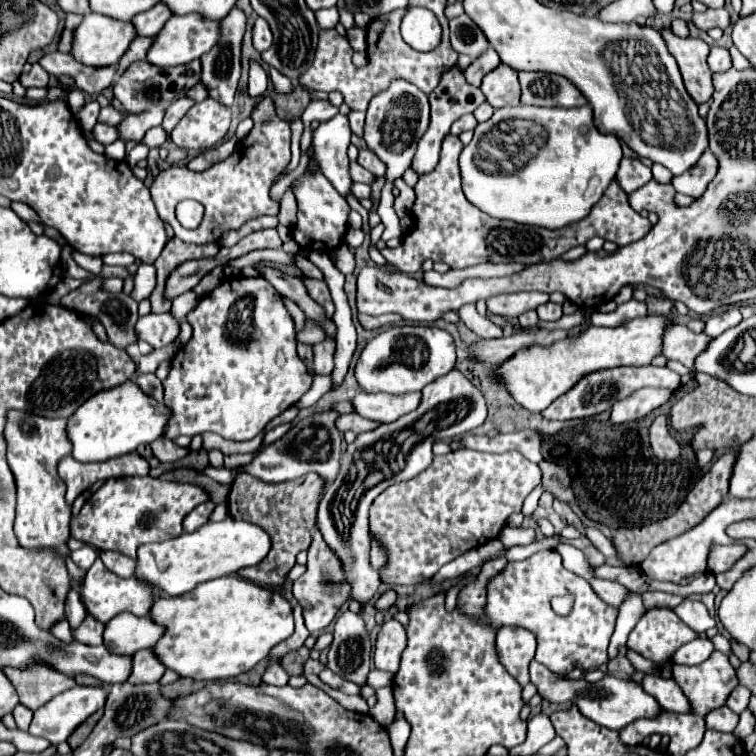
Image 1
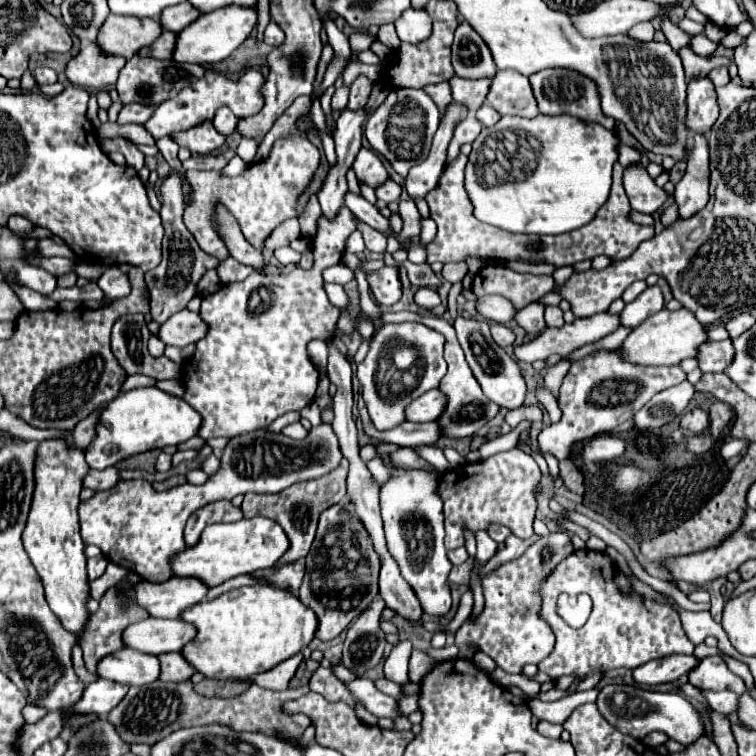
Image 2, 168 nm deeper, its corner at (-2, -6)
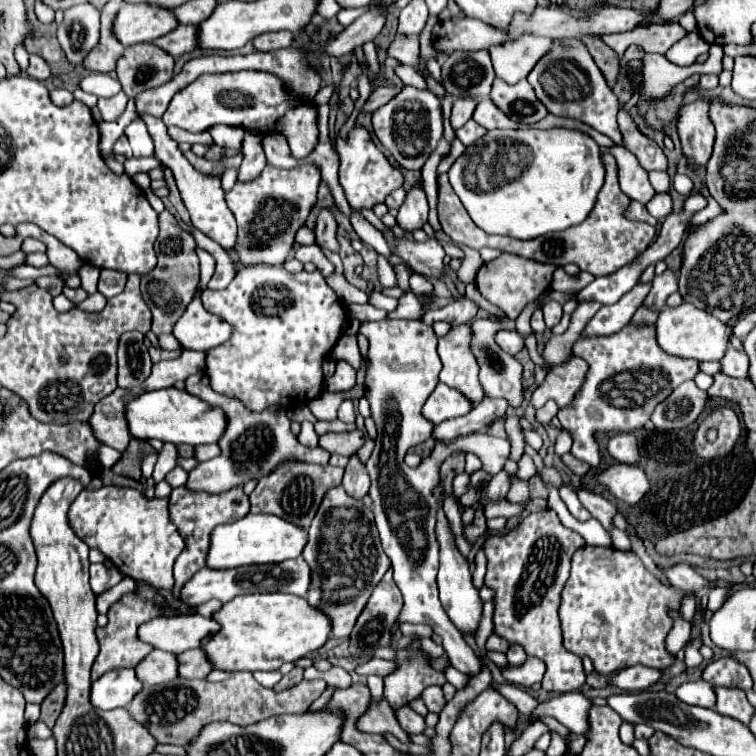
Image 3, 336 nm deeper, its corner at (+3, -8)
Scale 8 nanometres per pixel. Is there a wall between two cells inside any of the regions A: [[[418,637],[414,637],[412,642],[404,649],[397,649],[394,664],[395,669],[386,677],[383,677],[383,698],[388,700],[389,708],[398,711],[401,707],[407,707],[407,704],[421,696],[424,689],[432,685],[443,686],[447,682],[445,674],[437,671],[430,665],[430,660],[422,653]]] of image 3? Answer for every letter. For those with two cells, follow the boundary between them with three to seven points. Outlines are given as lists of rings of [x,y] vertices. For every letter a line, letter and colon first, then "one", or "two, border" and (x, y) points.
A: one

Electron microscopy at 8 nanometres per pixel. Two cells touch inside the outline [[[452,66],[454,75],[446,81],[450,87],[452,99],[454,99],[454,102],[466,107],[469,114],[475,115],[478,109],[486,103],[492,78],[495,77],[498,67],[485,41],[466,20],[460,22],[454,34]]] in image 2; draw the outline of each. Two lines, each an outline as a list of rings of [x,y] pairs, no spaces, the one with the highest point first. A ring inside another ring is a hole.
[[[466,20],[460,22],[452,43],[454,75],[462,79],[493,78],[498,71],[491,50]]]
[[[453,75],[446,82],[449,84],[454,102],[466,107],[469,114],[475,115],[478,109],[486,103],[492,78],[466,80]]]

